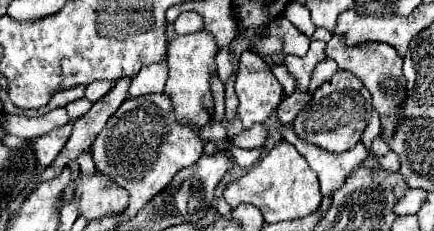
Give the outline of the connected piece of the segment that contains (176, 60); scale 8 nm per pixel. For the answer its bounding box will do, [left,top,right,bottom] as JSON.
[164,30,216,130]

